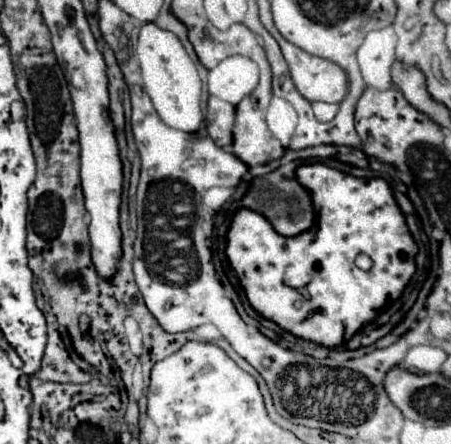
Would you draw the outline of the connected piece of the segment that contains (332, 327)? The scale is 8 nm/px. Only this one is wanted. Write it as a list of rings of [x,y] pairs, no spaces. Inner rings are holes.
[[[305,164],[297,168],[297,180],[313,198],[317,224],[295,238],[283,238],[281,234],[275,234],[267,218],[241,208],[231,222],[225,252],[243,284],[247,300],[259,314],[273,320],[293,336],[333,348],[351,340],[351,336],[355,336],[367,322],[377,318],[379,310],[387,302],[395,302],[403,294],[415,274],[417,244],[389,184],[383,178],[361,180],[325,164]],[[357,254],[367,254],[373,260],[373,268],[369,272],[355,266]]]

